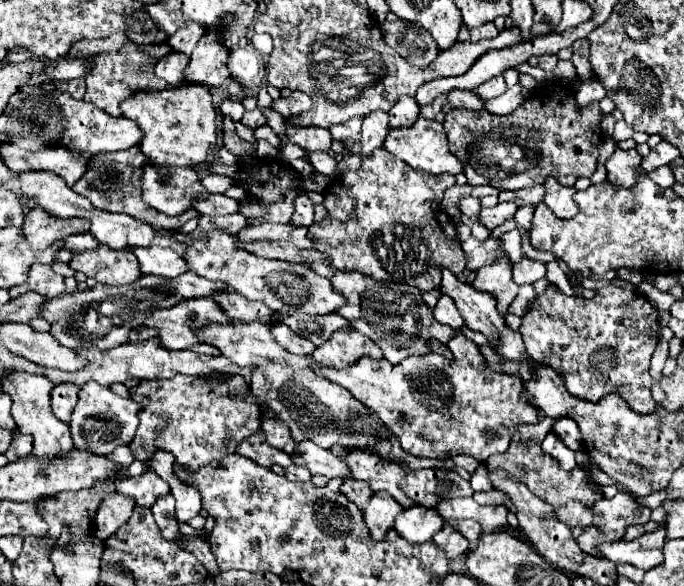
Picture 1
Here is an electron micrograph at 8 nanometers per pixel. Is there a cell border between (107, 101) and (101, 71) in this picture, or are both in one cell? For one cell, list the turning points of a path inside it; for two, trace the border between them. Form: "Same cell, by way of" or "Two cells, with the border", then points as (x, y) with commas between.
Same cell, by way of (105, 87)

